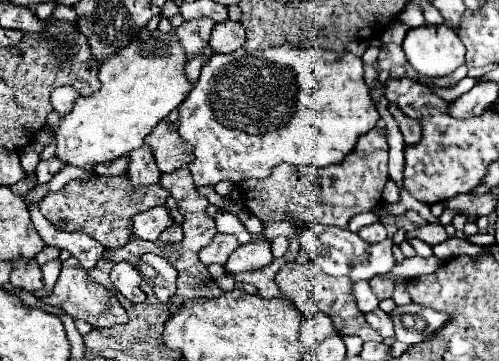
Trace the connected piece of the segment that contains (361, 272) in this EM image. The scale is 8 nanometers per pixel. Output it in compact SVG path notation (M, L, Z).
M273 222L273 224L265 224L265 238L273 240L277 236L285 236L289 238L299 238L299 248L305 250L309 254L309 260L323 270L329 276L347 276L353 282L359 280L371 280L377 274L385 274L395 266L395 258L393 258L393 240L387 238L379 244L367 244L363 242L357 234L349 232L349 230L341 230L335 226L323 226L323 224L313 224L313 226L293 226L289 222Z

